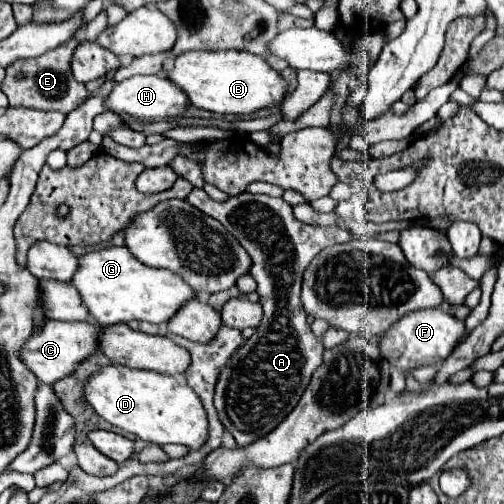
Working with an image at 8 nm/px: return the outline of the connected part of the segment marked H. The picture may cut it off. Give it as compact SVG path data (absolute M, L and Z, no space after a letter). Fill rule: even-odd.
M136 75L116 83L112 93L104 99L104 107L112 113L126 113L140 121L160 121L166 117L178 117L188 107L186 95L172 83L160 75Z

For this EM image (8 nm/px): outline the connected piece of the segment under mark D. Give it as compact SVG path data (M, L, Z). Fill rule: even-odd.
M104 365L84 381L84 399L110 425L134 433L148 443L180 443L198 449L208 437L206 413L198 395L174 375L126 365Z

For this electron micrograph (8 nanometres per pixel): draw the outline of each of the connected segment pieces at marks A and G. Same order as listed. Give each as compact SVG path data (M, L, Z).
M192 189L186 199L202 213L218 219L248 251L252 257L250 275L258 283L256 291L264 309L260 327L232 353L230 363L220 371L214 393L214 407L222 425L242 447L270 433L298 405L312 373L322 365L324 345L312 335L300 303L302 273L326 245L346 243L352 239L352 233L338 225L314 227L298 221L292 205L282 197L242 193L218 203L204 189Z
M106 247L78 255L78 271L72 277L72 285L78 289L90 315L102 327L128 323L132 319L166 323L182 305L182 301L194 297L194 291L176 273L170 273L168 269L146 267L126 247Z

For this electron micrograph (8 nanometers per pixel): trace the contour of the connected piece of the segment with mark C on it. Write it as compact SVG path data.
M46 319L38 327L34 327L32 335L26 339L26 343L20 349L20 361L36 375L40 383L52 385L54 381L70 375L70 371L76 369L80 361L84 361L88 355L92 355L98 347L98 333L100 325L92 319L88 321L54 321Z

